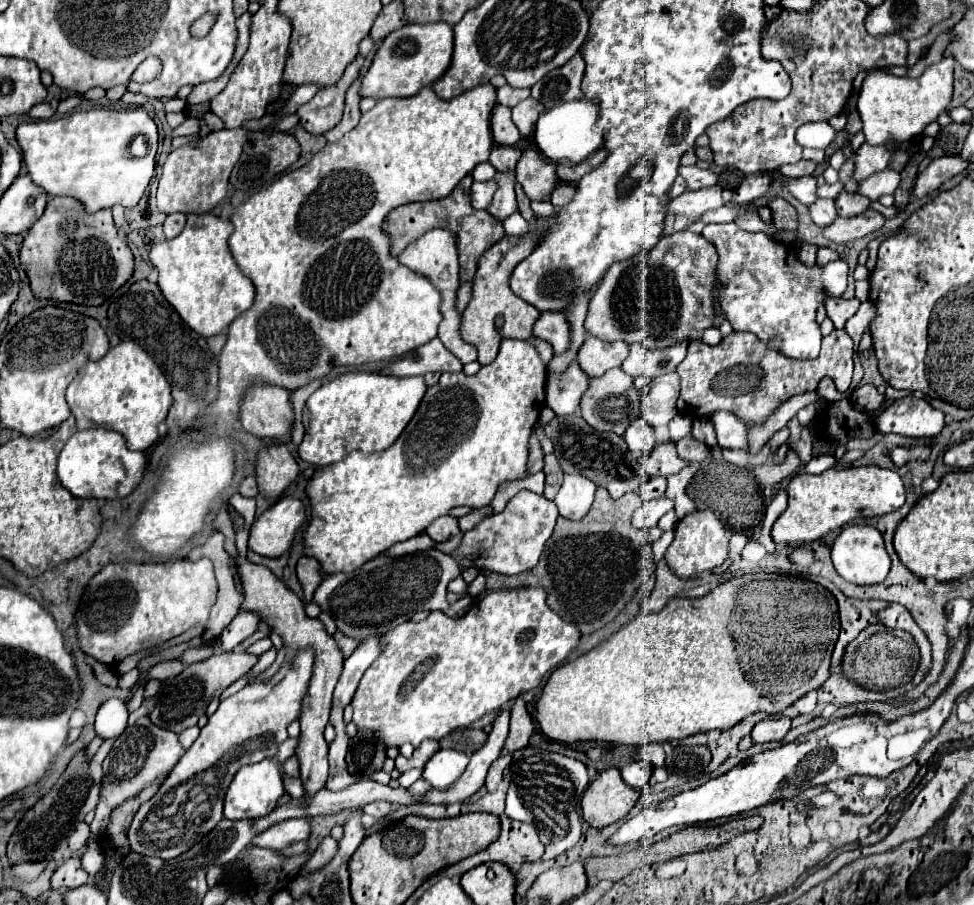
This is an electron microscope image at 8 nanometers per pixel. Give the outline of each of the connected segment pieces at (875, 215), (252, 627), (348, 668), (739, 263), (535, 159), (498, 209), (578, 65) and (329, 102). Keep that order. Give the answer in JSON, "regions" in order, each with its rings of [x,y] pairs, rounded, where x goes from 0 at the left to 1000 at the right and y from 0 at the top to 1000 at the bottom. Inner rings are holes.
{"regions":[[[[892,230],[886,236],[876,239],[876,241],[859,241],[853,250],[849,250],[845,254],[845,259],[847,259],[849,265],[868,270],[868,267],[876,267],[876,265],[882,265],[882,263],[886,263],[886,261],[890,261],[894,256],[905,254],[909,243],[911,241],[907,236]]],[[[245,676],[239,685],[237,685],[237,690],[227,698],[227,714],[229,714],[229,718],[231,720],[235,720],[235,718],[239,718],[243,712],[247,712],[252,705],[256,705],[262,696],[264,696],[264,692],[266,692],[266,681],[262,678],[262,676]]],[[[381,705],[377,709],[373,709],[352,734],[352,743],[348,747],[348,754],[342,762],[342,778],[350,778],[350,780],[358,780],[358,773],[362,771],[367,756],[371,751],[371,747],[375,745],[375,740],[383,734],[383,729],[389,725],[391,720],[391,705]]],[[[755,245],[751,248],[726,248],[720,256],[728,267],[734,270],[738,278],[738,316],[736,316],[736,338],[740,347],[753,358],[753,365],[763,365],[763,367],[773,367],[777,373],[787,382],[794,371],[804,373],[804,382],[800,389],[812,393],[812,396],[822,396],[822,398],[833,398],[839,396],[841,385],[843,385],[843,365],[841,358],[837,356],[837,345],[843,331],[843,323],[849,320],[855,327],[866,327],[870,318],[870,303],[872,294],[866,287],[851,290],[845,298],[841,294],[829,296],[818,281],[808,274],[806,270],[796,267],[783,256],[767,256],[761,254]]],[[[539,166],[529,190],[543,221],[560,221],[574,201],[572,181],[557,177],[551,166]]],[[[510,190],[510,192],[508,192],[508,199],[510,199],[512,208],[510,208],[510,212],[508,212],[508,217],[506,217],[506,223],[504,223],[504,228],[502,228],[500,232],[502,232],[502,236],[504,236],[508,243],[516,245],[516,243],[521,243],[525,236],[531,234],[529,210],[527,210],[529,199],[527,199],[527,192],[525,192],[525,190],[523,190],[523,192]]],[[[592,57],[582,71],[578,71],[576,75],[560,82],[545,97],[545,106],[549,110],[553,110],[560,119],[568,117],[570,113],[599,108],[601,106],[599,99],[597,99],[599,80],[601,80],[601,69],[599,69],[597,57]]],[[[367,62],[354,76],[349,88],[338,96],[330,97],[315,115],[305,119],[305,128],[309,139],[319,148],[334,148],[340,144],[352,128],[352,115],[356,97],[369,84],[373,73],[373,62]]]]}

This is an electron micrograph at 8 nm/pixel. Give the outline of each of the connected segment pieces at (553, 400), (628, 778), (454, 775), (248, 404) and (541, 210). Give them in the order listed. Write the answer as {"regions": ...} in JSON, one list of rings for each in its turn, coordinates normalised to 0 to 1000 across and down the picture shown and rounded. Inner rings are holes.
{"regions":[[[[588,400],[576,415],[562,418],[560,446],[576,462],[592,460],[597,438],[601,435],[603,429],[605,429],[605,418],[594,407],[594,402]]],[[[654,840],[654,842],[642,844],[638,849],[638,857],[640,857],[642,866],[646,866],[652,873],[658,873],[666,866],[666,862],[670,857],[670,846],[664,840]]],[[[451,829],[436,844],[434,860],[443,866],[443,871],[459,873],[473,860],[479,844],[482,844],[482,838],[475,831]]],[[[262,427],[247,449],[247,471],[270,486],[293,486],[301,475],[301,449],[297,433],[282,427]]],[[[564,221],[562,223],[545,223],[545,230],[549,234],[549,241],[560,241],[570,232],[570,228]]]]}

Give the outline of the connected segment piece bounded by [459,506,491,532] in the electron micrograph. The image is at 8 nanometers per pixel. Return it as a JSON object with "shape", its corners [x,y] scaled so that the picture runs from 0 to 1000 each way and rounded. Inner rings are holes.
{"shape":[[[498,559],[498,561],[486,564],[484,568],[479,568],[479,570],[471,572],[471,583],[473,583],[473,588],[479,588],[479,586],[488,583],[488,581],[490,581],[496,572],[500,572],[502,568],[504,568],[504,561],[502,561],[502,559]]]}

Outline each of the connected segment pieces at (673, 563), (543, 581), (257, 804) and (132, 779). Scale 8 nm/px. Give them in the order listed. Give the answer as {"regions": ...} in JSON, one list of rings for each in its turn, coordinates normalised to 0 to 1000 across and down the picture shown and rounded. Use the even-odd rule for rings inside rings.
{"regions":[[[[714,564],[705,568],[701,575],[695,577],[693,597],[683,612],[687,630],[701,641],[711,641],[711,639],[718,639],[720,634],[730,632],[732,628],[740,625],[746,619],[751,590],[753,586],[744,581],[744,577],[738,575],[738,570],[730,564]]],[[[613,539],[611,555],[599,575],[588,577],[576,570],[572,572],[570,586],[549,628],[531,636],[504,632],[500,634],[500,652],[557,648],[564,659],[564,672],[580,687],[590,690],[597,701],[607,701],[619,694],[650,663],[654,652],[670,634],[670,612],[664,586],[656,586],[648,579],[648,570],[658,557],[660,552],[654,544],[646,544],[638,552],[627,552],[621,539]],[[660,603],[662,628],[656,625]]],[[[272,838],[264,844],[254,844],[249,846],[231,880],[231,904],[235,906],[247,906],[247,904],[268,904],[274,897],[278,897],[284,891],[284,884],[293,877],[291,871],[291,857],[289,857],[289,849],[286,842],[282,838]]],[[[143,793],[137,802],[132,802],[116,822],[112,835],[106,840],[106,860],[104,860],[104,880],[98,893],[98,906],[93,910],[95,922],[106,922],[112,902],[118,893],[122,893],[128,884],[141,880],[149,869],[161,864],[165,857],[174,857],[174,853],[180,849],[184,838],[190,833],[190,827],[186,824],[180,809],[174,809],[169,804],[163,804],[155,800],[155,796]]]]}

